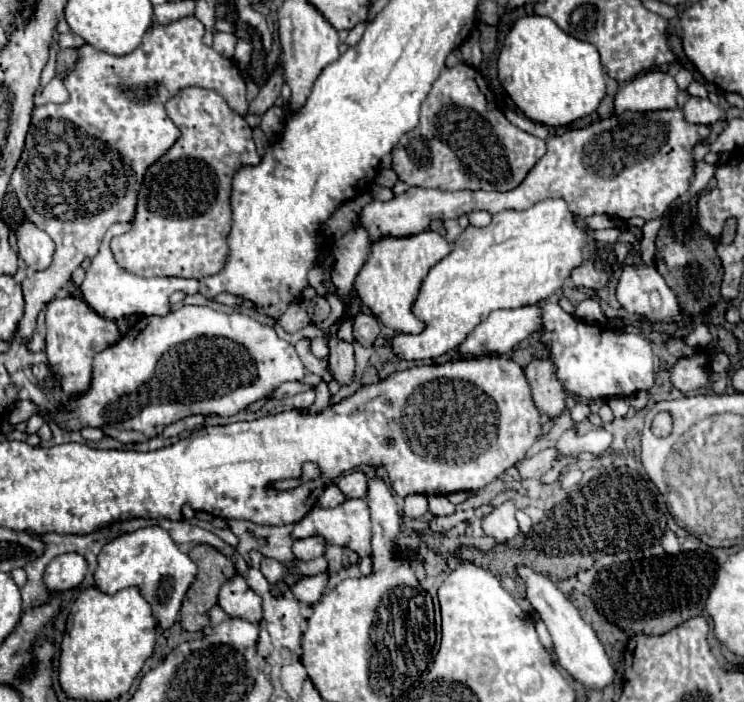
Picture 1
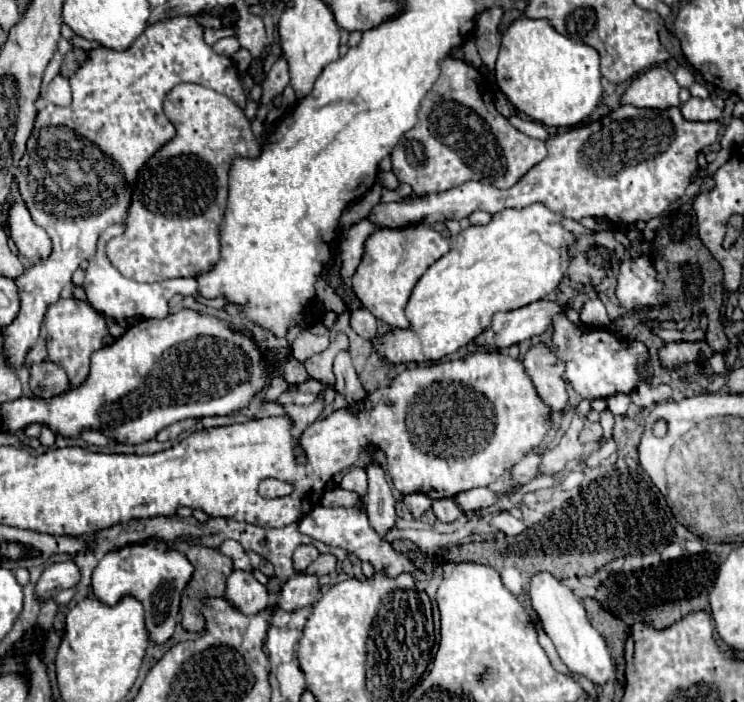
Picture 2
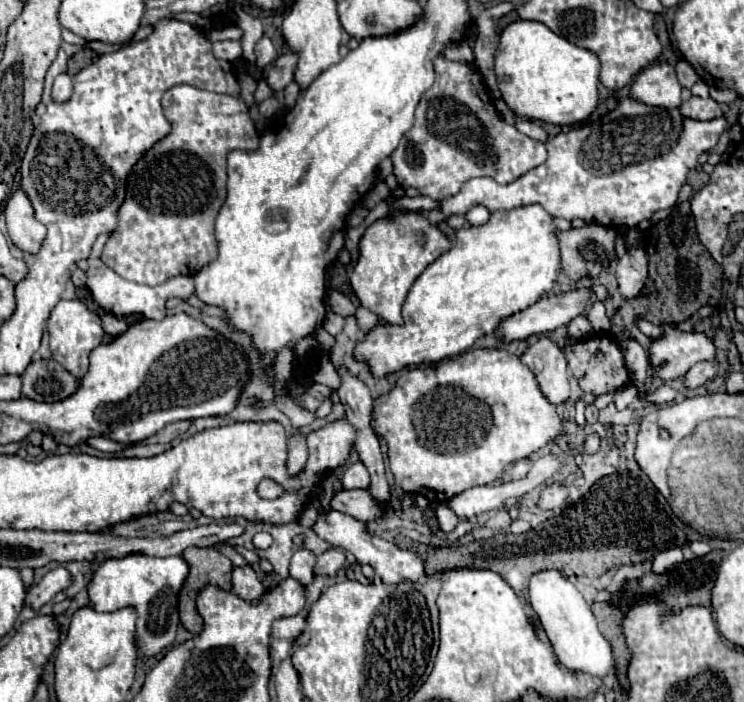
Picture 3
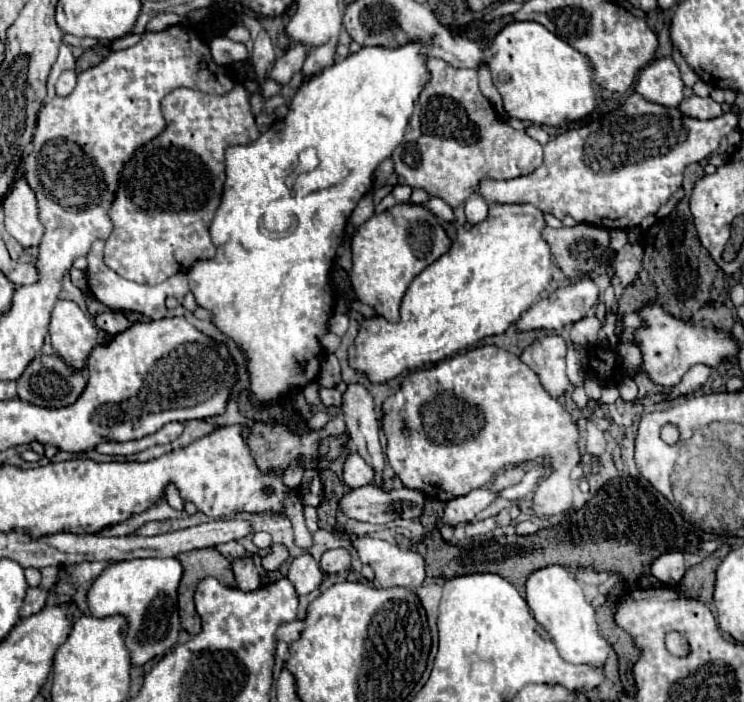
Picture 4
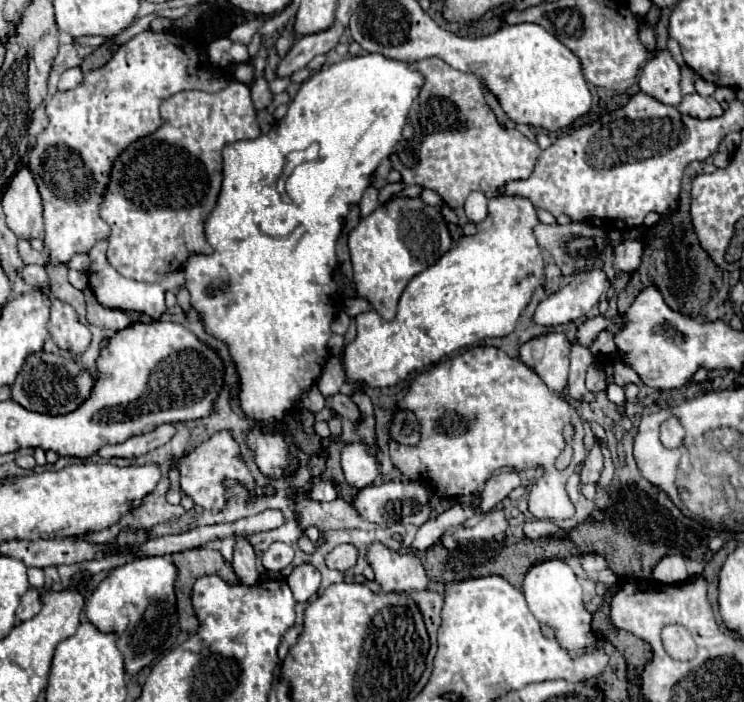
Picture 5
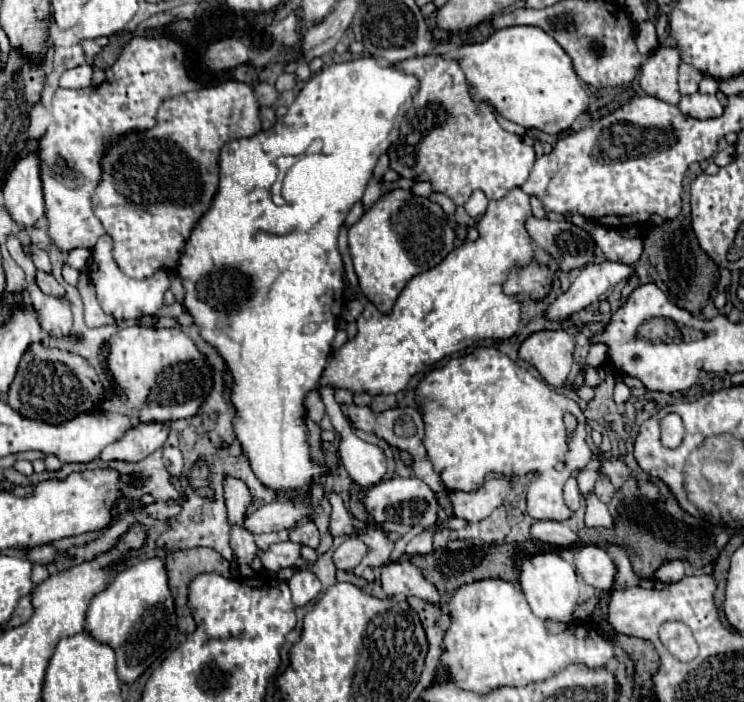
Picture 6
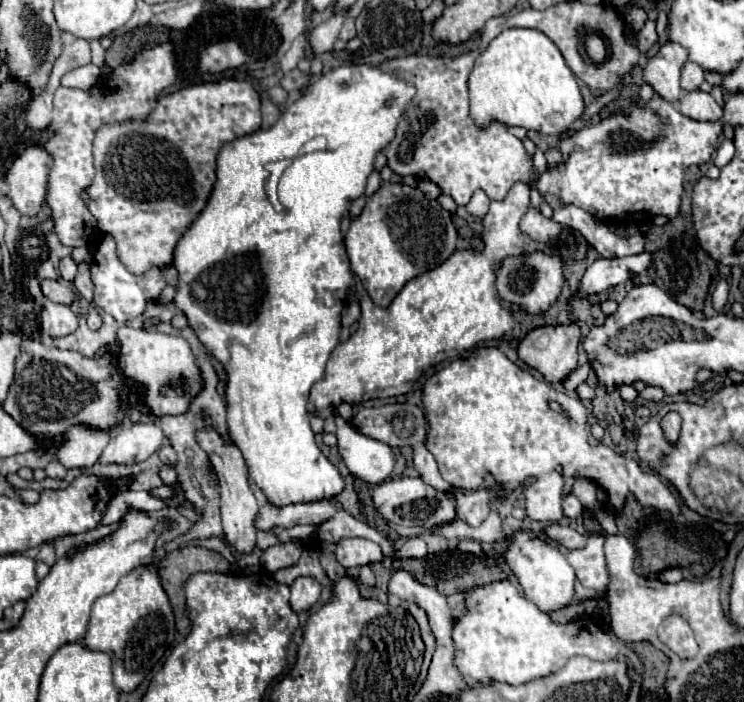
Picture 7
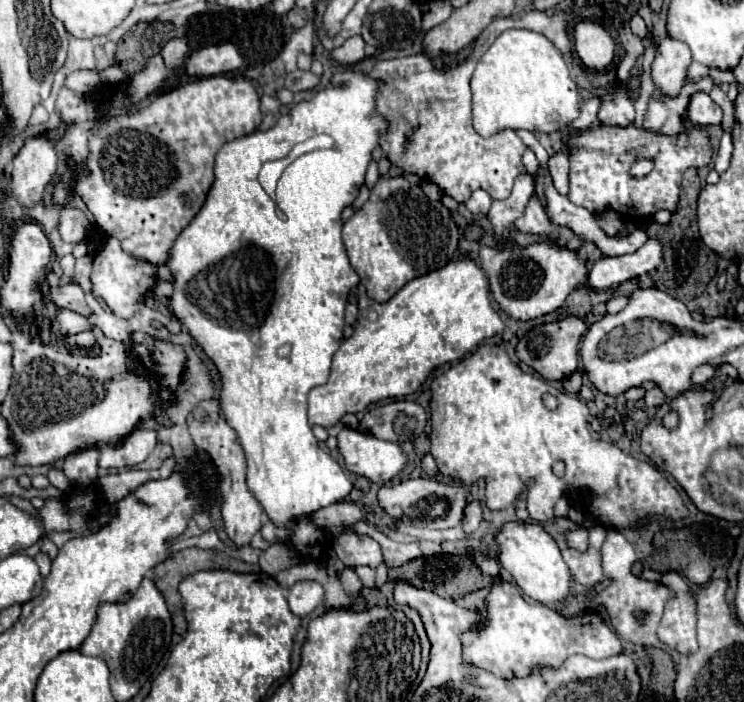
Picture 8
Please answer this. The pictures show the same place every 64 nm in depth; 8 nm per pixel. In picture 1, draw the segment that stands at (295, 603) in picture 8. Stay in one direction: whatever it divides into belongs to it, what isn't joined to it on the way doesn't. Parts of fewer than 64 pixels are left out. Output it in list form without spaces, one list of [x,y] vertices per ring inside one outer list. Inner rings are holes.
[[[310,536],[310,538],[296,540],[292,544],[292,552],[294,552],[294,558],[298,558],[298,560],[312,560],[312,558],[324,556],[326,546],[328,544],[322,536]]]

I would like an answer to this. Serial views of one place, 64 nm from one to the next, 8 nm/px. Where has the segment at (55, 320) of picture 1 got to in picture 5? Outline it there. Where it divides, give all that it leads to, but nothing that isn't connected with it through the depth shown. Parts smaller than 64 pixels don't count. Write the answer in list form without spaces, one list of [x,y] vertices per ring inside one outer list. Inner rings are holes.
[[[52,298],[48,332],[60,349],[70,351],[74,355],[84,353],[92,339],[88,325],[78,319],[76,310],[56,298]]]

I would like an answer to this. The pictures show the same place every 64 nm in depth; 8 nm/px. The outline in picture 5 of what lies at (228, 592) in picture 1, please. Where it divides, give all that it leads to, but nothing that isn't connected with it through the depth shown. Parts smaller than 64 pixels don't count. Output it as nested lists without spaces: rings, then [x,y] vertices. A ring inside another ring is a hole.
[[[236,538],[236,550],[234,550],[234,572],[240,580],[240,584],[254,586],[258,582],[258,570],[256,570],[256,554],[254,548],[248,544],[246,538]]]

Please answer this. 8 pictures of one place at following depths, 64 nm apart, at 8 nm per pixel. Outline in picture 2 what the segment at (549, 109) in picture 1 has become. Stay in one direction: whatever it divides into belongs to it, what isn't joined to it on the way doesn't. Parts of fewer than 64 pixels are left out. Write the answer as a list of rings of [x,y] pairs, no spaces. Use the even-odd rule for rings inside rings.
[[[520,18],[502,36],[496,80],[508,100],[526,116],[546,126],[574,126],[590,116],[602,96],[598,52],[558,34],[544,18]]]

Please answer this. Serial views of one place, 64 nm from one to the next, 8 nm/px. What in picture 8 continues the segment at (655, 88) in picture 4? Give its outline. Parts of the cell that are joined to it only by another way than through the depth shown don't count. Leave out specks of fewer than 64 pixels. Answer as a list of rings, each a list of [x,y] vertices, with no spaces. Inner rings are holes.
[[[664,38],[658,44],[656,58],[652,62],[652,80],[656,88],[666,96],[678,96],[690,62],[690,48],[684,42]]]

